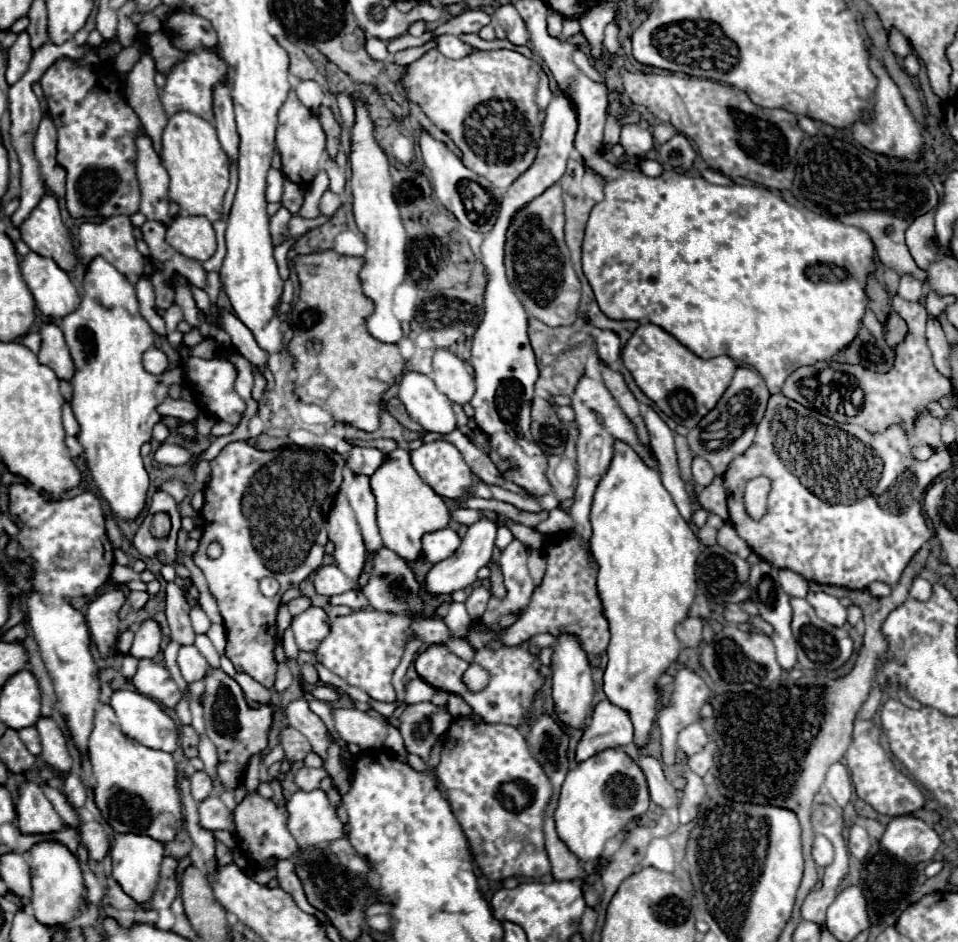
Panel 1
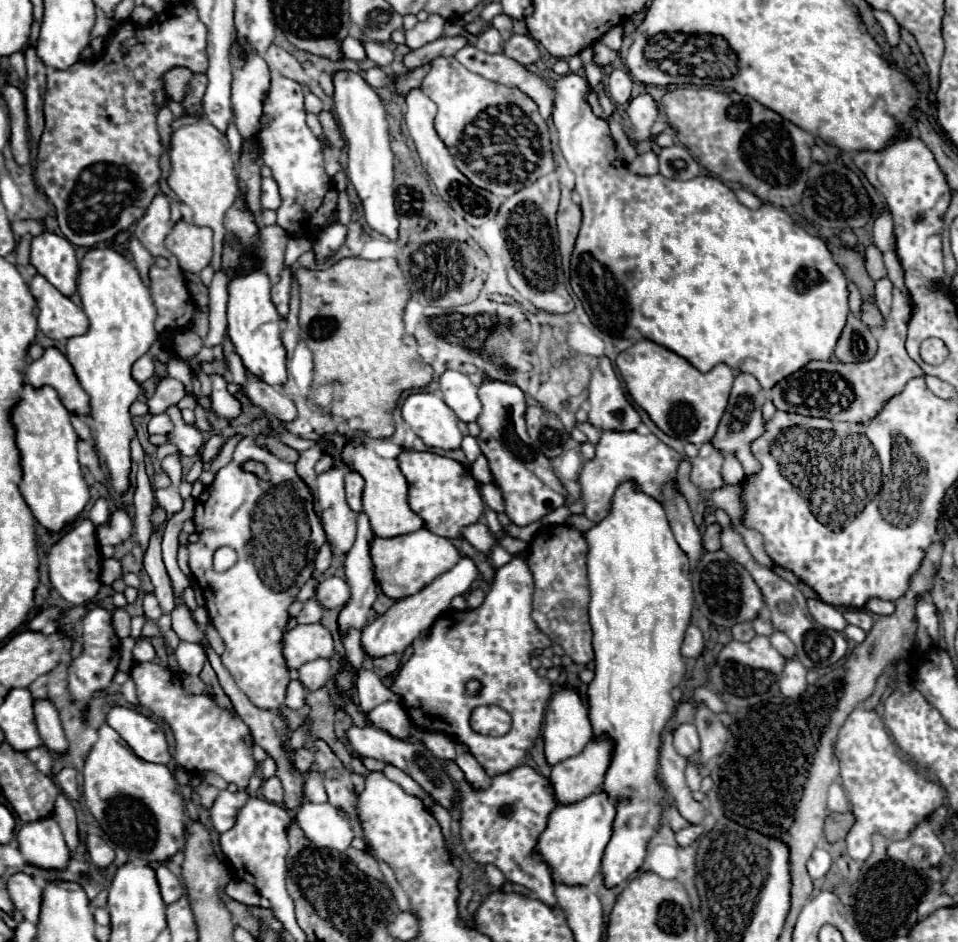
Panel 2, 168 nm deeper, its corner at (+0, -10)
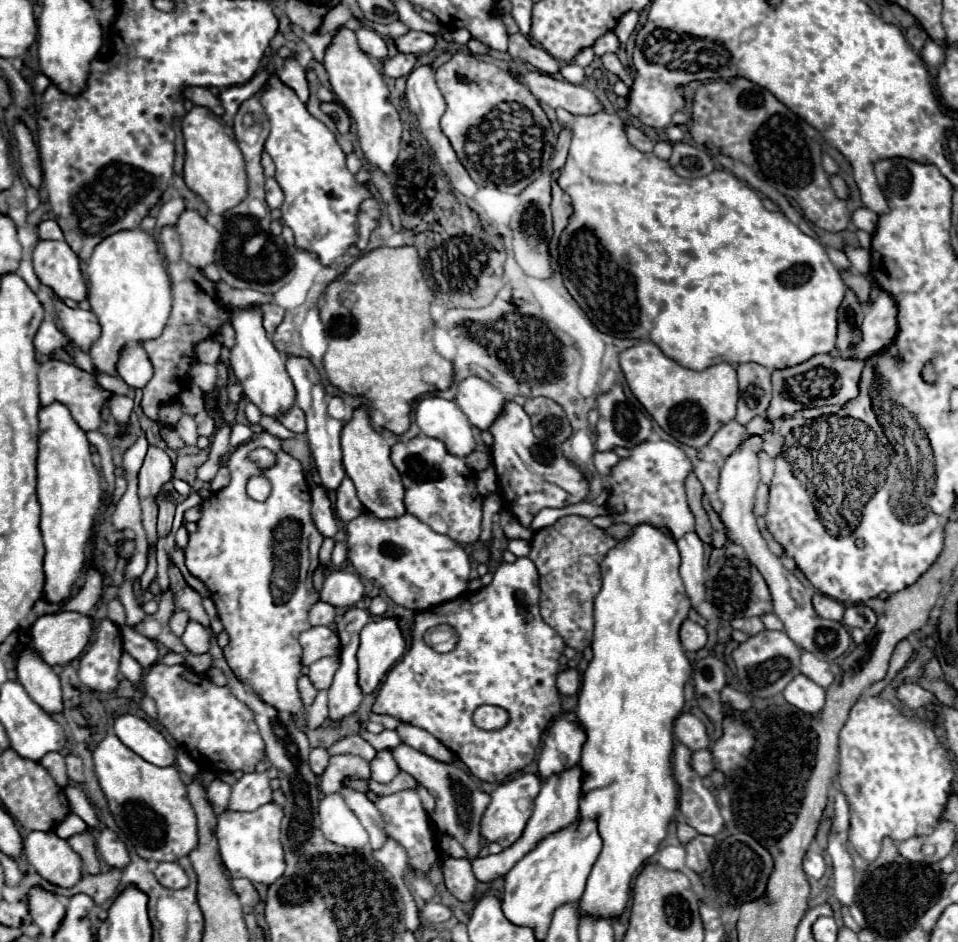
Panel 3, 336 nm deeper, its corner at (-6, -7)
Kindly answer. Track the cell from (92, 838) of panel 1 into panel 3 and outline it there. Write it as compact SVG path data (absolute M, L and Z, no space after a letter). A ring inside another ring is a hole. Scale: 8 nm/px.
M103 828L99 832L99 838L97 838L97 852L99 856L113 868L125 868L129 864L129 854L127 854L127 848L125 844L121 842L121 838L109 830L109 828Z

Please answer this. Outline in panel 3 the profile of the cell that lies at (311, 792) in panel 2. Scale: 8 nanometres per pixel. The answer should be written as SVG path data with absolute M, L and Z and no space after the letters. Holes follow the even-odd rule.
M353 754L331 756L327 770L319 778L319 788L323 794L337 792L347 780L369 780L369 762Z

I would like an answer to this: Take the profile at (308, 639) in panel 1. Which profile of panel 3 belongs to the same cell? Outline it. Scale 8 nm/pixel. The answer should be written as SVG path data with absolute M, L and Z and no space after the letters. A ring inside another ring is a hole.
M313 626L299 636L303 646L303 666L311 666L313 662L325 656L339 656L339 638L327 626Z

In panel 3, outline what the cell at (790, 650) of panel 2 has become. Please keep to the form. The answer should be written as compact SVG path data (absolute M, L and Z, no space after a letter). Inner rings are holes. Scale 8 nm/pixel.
M801 650L801 674L805 674L809 680L813 680L815 684L827 688L829 684L833 684L835 676L829 670L829 662L815 658L811 652Z

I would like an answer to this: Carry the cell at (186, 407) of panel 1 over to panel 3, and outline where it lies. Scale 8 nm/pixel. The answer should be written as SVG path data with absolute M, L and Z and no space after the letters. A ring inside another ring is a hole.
M47 360L45 364L39 366L39 400L41 400L41 406L53 404L53 402L65 404L69 408L73 420L79 424L79 428L83 432L99 428L101 406L107 402L109 396L111 394L107 390L103 390L89 372L77 368L75 364L67 364L61 360Z

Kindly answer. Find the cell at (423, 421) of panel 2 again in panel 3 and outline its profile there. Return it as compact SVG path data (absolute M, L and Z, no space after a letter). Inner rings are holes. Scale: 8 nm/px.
M439 396L423 398L415 410L415 422L425 436L441 440L453 456L465 458L477 446L467 416L451 400Z

